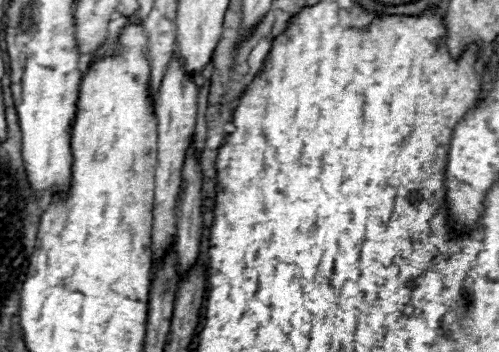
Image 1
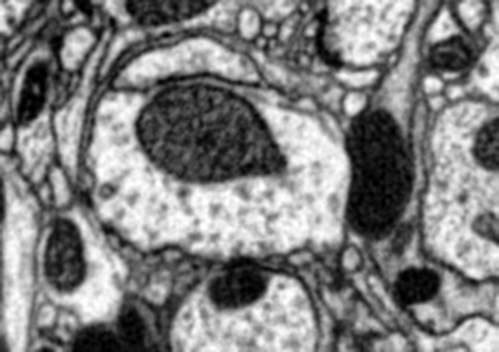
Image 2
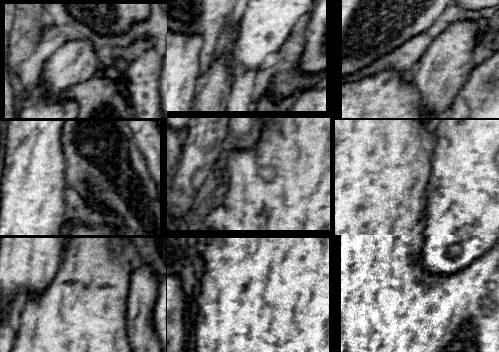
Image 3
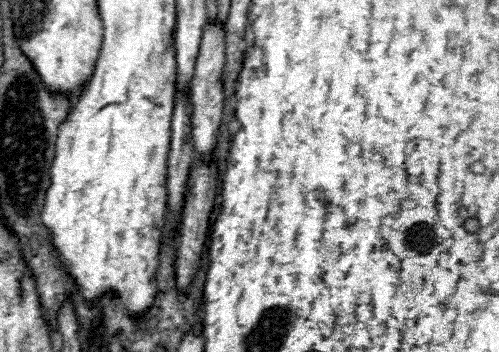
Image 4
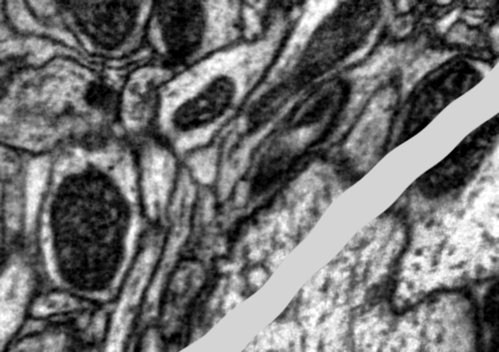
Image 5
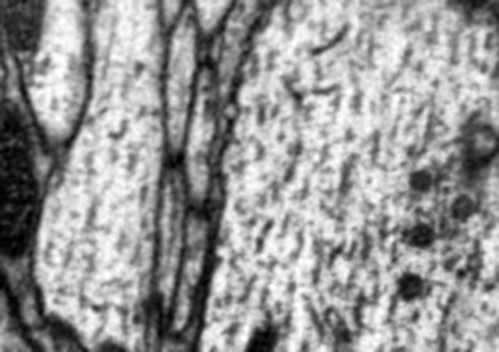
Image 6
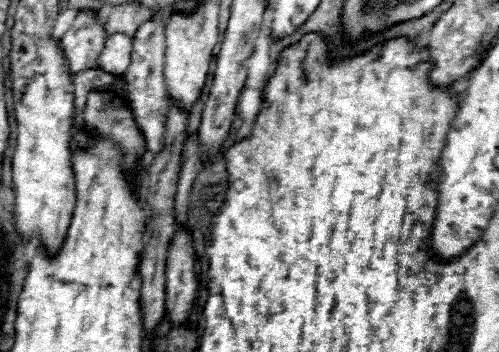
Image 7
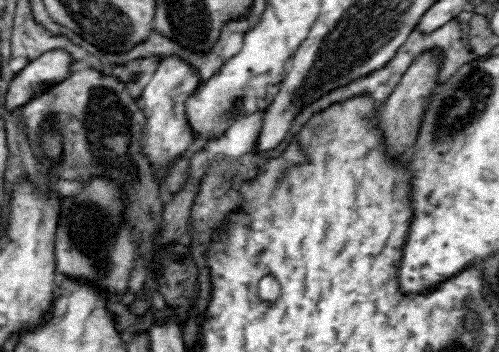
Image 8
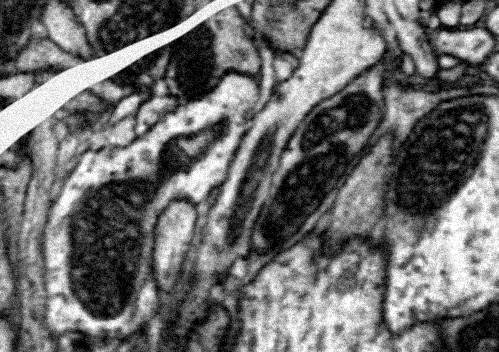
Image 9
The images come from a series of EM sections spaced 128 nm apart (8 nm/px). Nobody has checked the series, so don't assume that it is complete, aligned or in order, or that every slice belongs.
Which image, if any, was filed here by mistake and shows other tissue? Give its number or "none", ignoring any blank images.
2

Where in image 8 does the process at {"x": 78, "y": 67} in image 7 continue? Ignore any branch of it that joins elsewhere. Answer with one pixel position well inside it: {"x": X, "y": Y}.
{"x": 43, "y": 73}

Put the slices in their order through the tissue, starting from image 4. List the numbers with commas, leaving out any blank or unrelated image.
4, 6, 1, 7, 3, 8, 5, 9

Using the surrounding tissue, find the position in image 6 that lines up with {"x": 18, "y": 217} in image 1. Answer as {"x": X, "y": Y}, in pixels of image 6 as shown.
{"x": 18, "y": 217}

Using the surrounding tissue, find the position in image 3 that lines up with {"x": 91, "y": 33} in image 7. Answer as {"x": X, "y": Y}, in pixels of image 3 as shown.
{"x": 95, "y": 37}

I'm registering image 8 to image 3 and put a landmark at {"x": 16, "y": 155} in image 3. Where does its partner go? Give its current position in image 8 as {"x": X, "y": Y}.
{"x": 23, "y": 152}

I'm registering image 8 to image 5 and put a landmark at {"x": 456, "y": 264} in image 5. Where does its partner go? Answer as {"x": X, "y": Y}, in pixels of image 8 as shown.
{"x": 451, "y": 259}

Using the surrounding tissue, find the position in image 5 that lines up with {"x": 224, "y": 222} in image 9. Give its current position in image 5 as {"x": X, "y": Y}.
{"x": 209, "y": 201}

